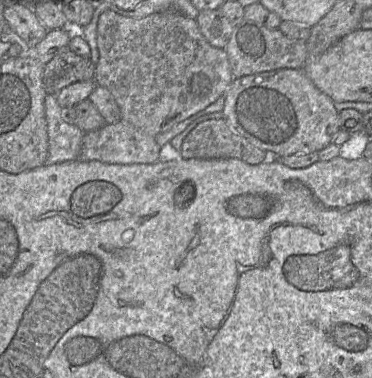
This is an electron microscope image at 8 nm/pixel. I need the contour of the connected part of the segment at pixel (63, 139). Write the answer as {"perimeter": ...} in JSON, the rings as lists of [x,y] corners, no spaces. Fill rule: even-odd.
{"perimeter":[[[47,94],[45,99],[45,114],[48,128],[48,156],[46,164],[63,163],[79,159],[85,132],[74,124],[66,123],[61,117],[61,107],[56,94]]]}

